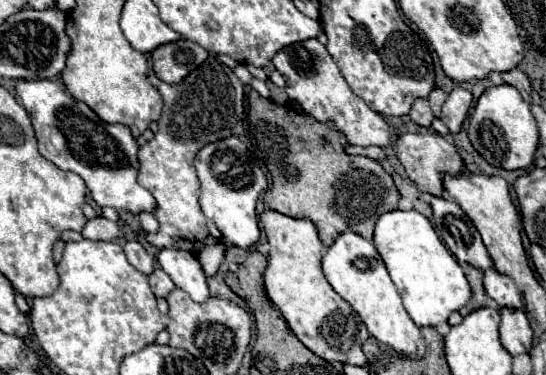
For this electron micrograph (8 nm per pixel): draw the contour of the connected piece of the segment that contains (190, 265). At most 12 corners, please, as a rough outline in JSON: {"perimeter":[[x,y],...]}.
{"perimeter":[[162,249],[158,265],[194,301],[210,297],[202,265],[192,253]]}

